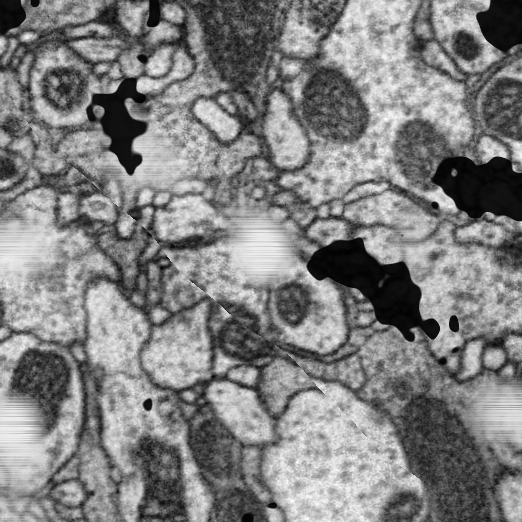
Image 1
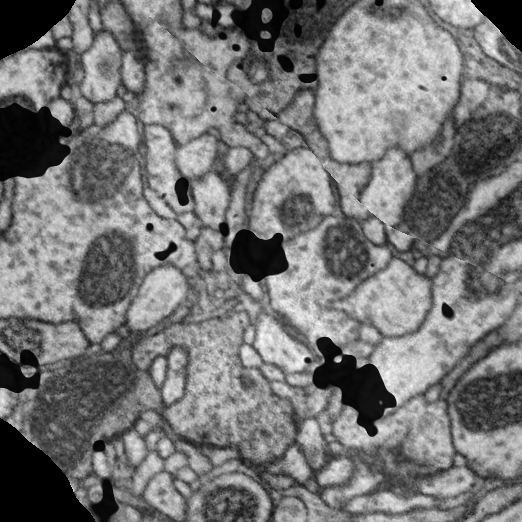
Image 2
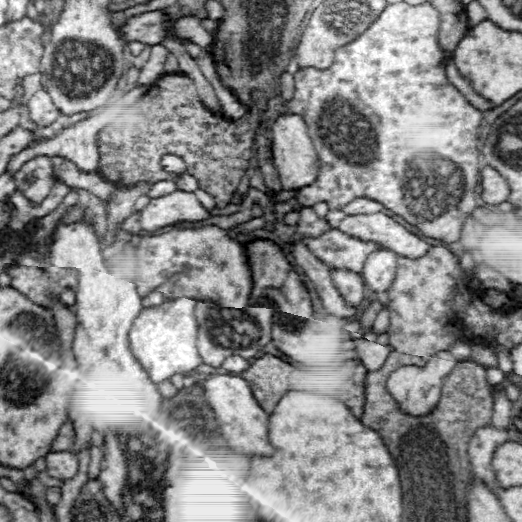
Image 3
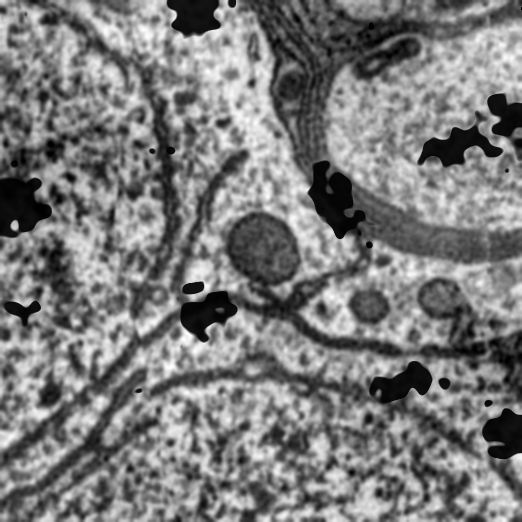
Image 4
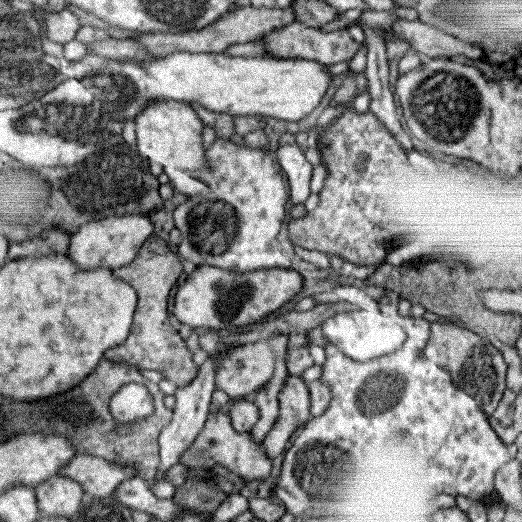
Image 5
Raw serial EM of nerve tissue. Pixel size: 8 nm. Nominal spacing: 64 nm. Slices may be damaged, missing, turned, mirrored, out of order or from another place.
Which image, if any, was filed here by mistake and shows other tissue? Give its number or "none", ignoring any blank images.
4

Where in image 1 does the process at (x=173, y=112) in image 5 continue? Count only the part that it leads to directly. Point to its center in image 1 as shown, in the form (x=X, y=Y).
(x=179, y=355)

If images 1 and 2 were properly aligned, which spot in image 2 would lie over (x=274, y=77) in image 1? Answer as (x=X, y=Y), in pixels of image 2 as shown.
(x=110, y=342)

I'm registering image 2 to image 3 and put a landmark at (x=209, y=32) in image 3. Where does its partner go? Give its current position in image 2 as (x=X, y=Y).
(x=120, y=434)

